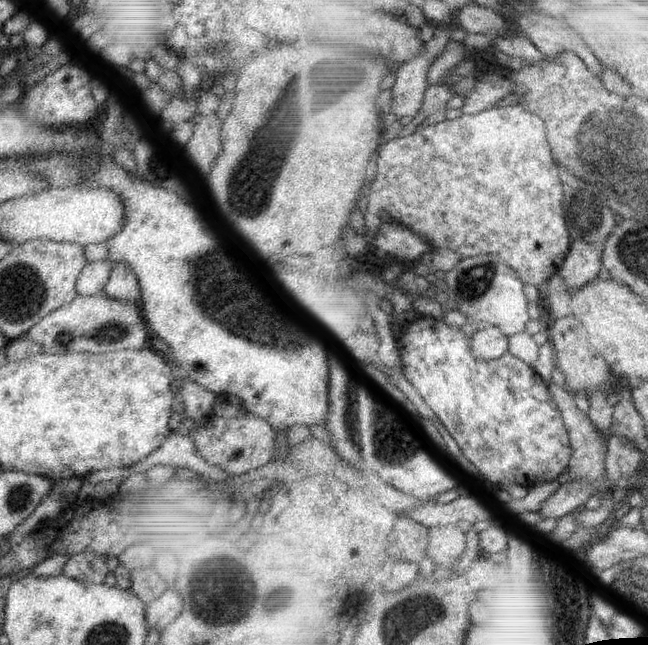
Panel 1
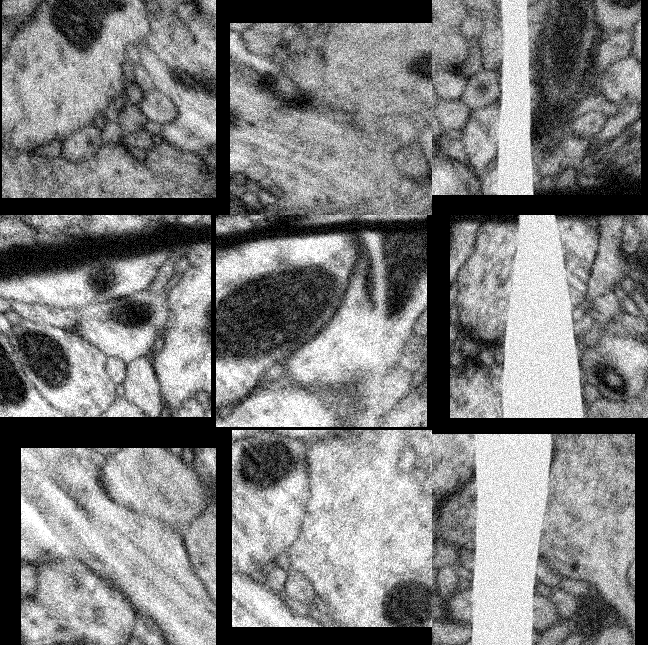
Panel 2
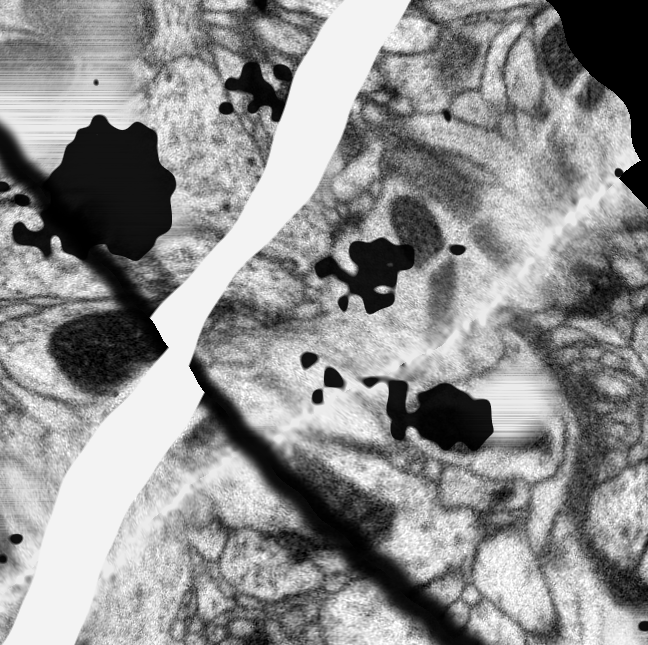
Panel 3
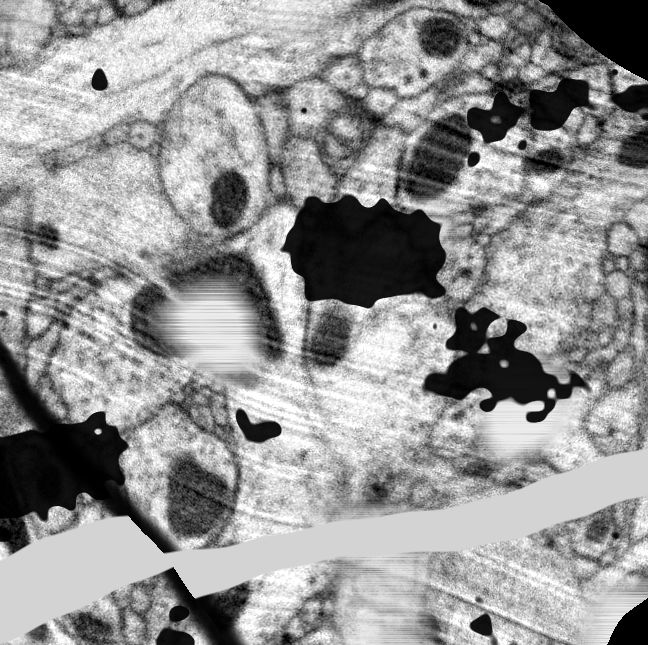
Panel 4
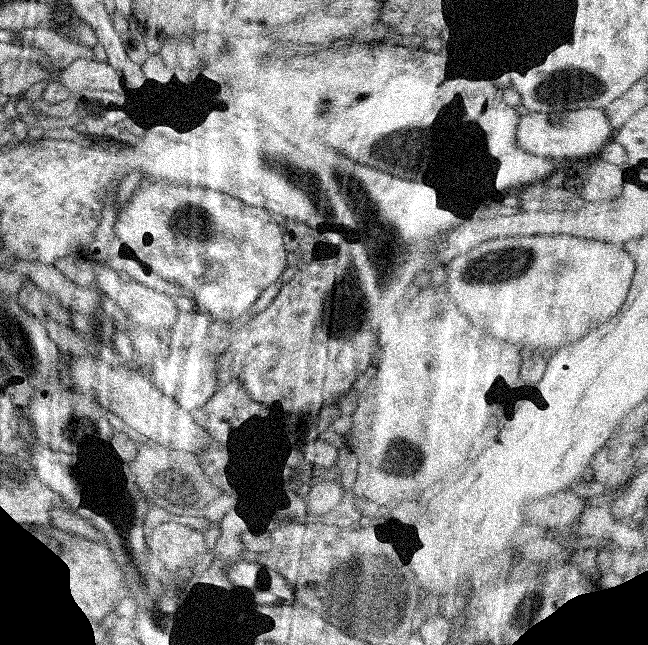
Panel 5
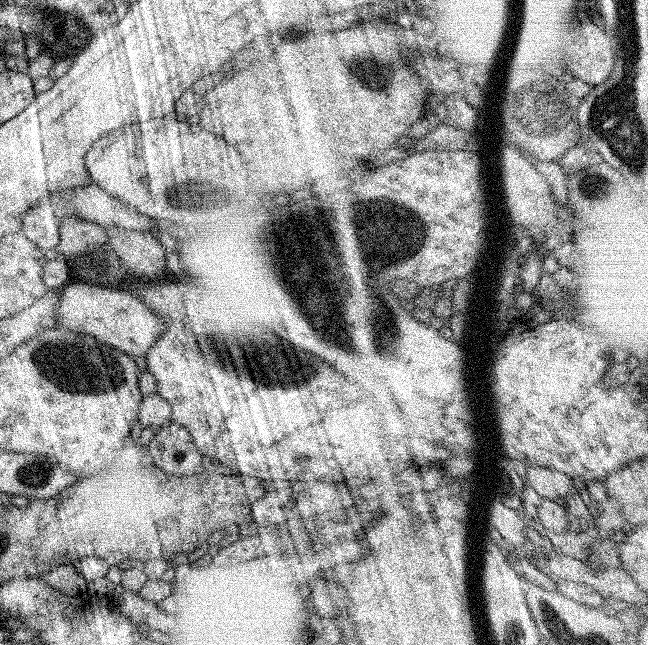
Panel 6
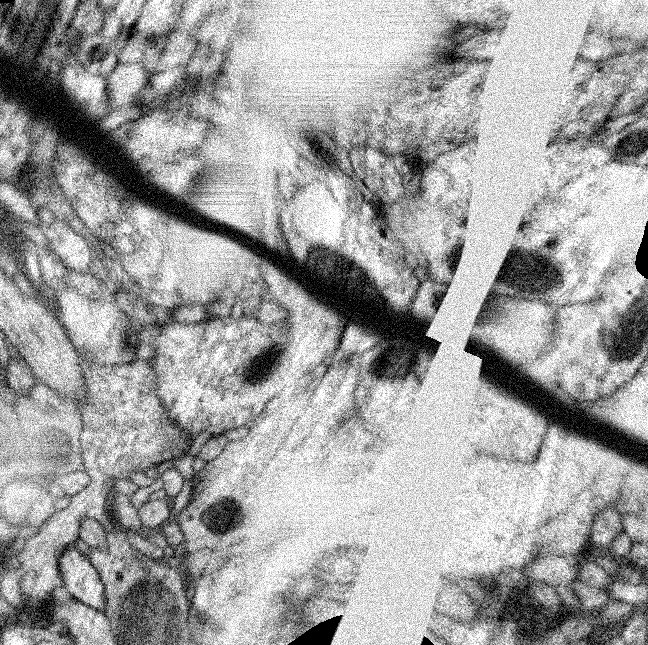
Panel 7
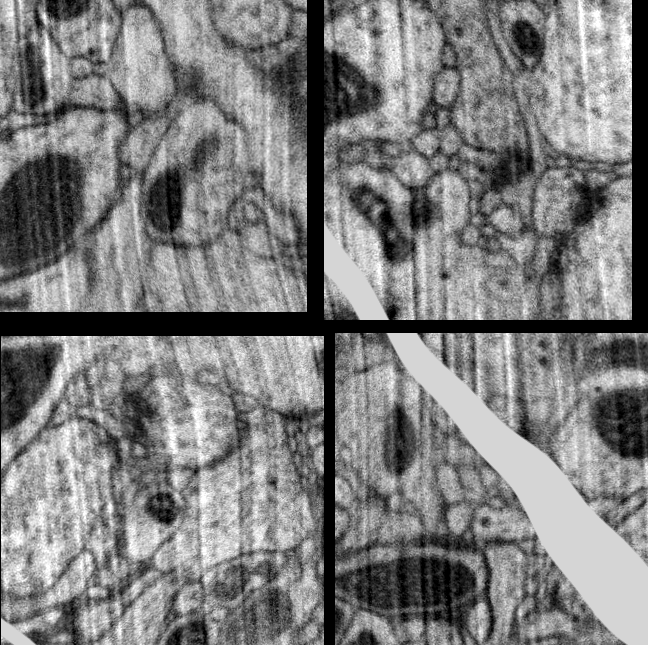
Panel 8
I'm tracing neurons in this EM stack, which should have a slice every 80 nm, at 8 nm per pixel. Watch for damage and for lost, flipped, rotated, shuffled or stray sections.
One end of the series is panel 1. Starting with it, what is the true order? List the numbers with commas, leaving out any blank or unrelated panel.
1, 3, 8, 2, 7, 5, 6, 4

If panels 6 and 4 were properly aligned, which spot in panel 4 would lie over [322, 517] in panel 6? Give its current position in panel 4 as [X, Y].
[477, 444]

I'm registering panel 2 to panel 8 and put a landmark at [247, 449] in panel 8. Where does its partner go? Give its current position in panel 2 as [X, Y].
[459, 495]

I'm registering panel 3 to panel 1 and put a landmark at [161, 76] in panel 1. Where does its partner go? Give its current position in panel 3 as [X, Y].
[555, 343]

